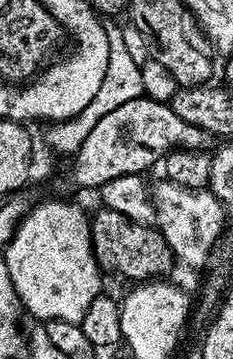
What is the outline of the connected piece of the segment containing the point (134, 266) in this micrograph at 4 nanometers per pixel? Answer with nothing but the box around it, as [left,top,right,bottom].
[90,207,172,283]

